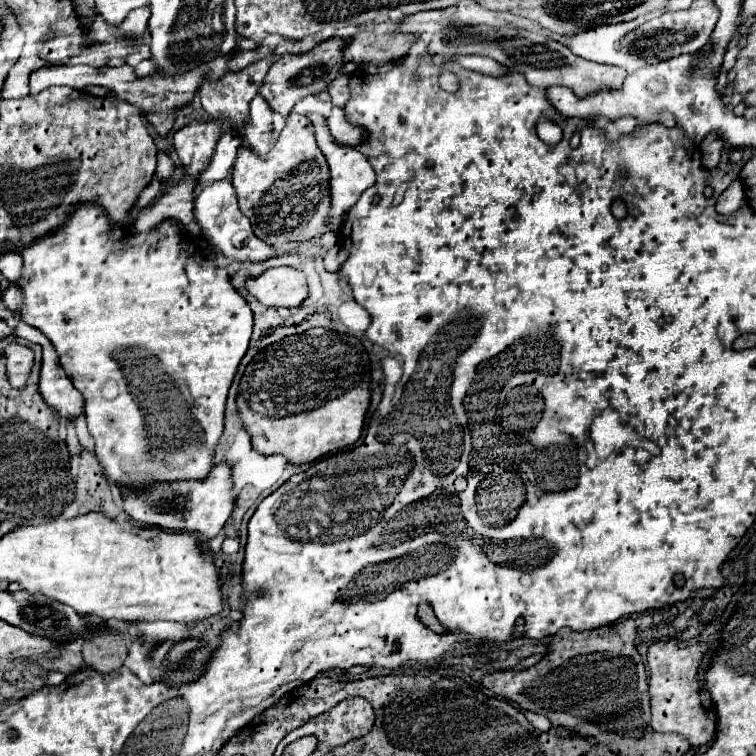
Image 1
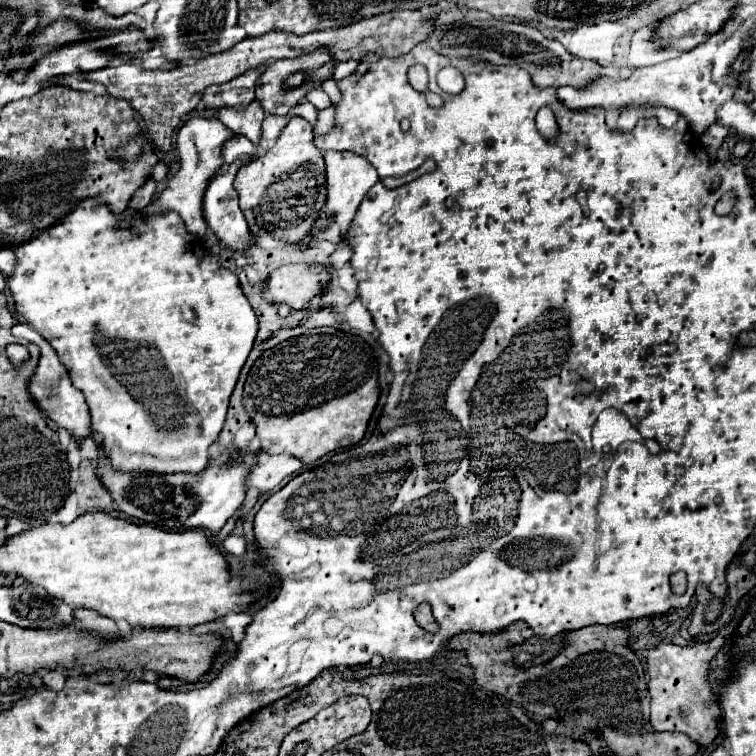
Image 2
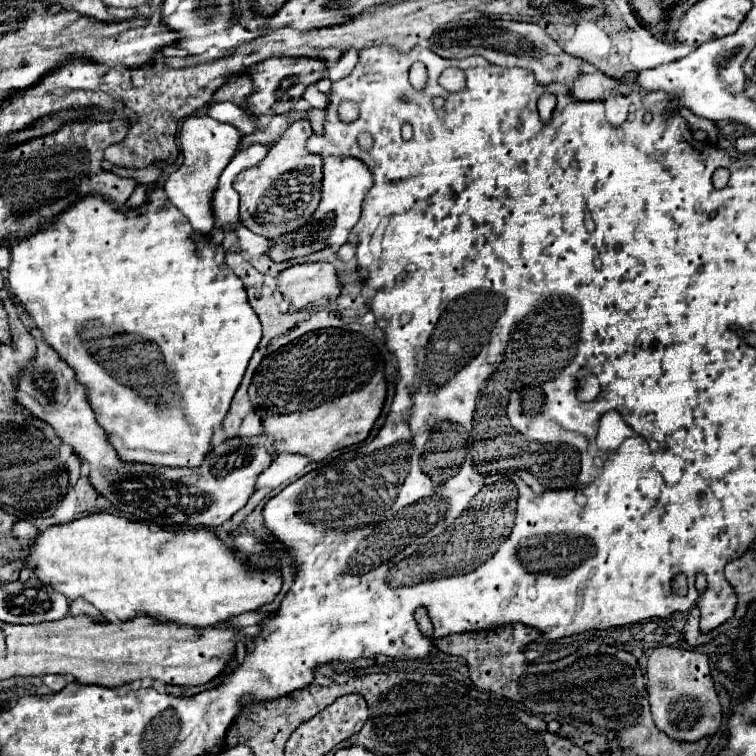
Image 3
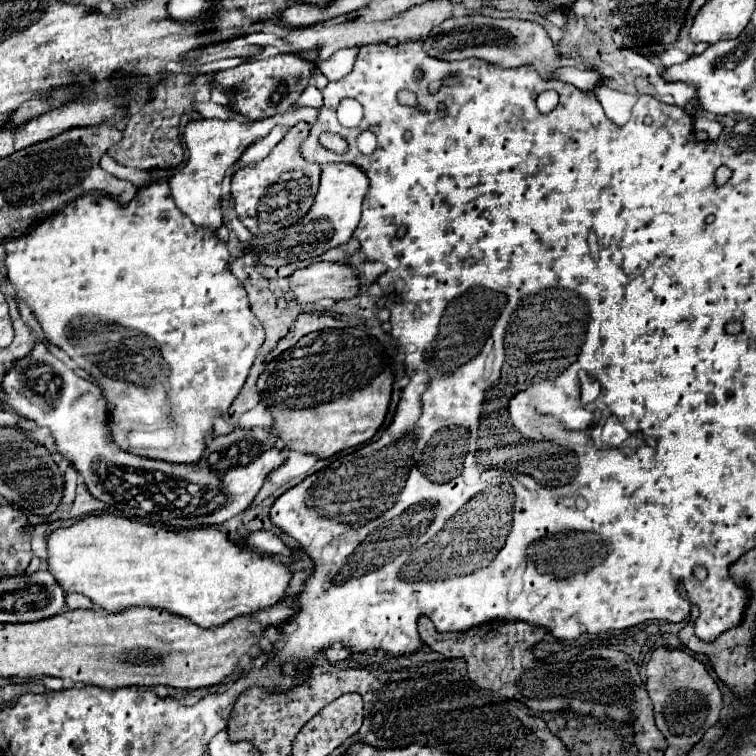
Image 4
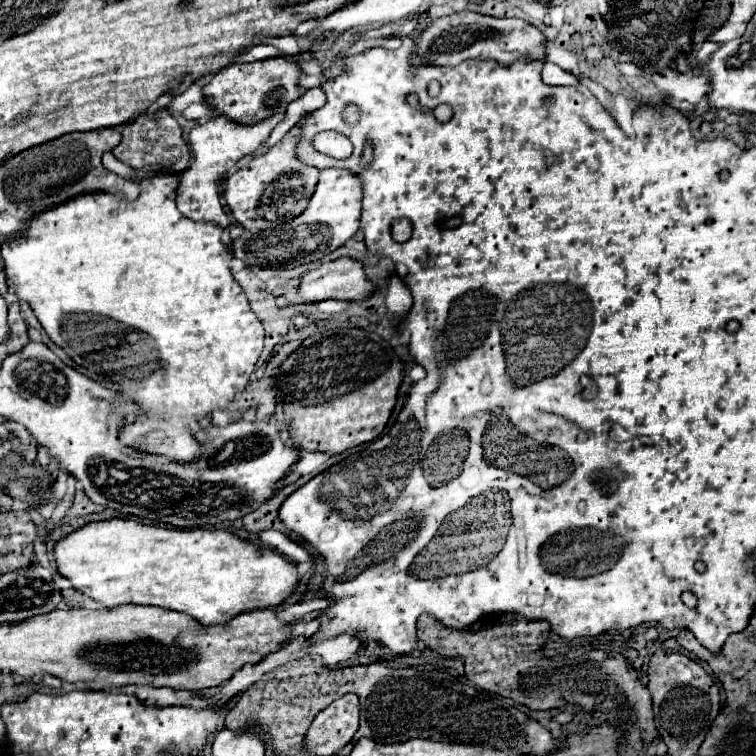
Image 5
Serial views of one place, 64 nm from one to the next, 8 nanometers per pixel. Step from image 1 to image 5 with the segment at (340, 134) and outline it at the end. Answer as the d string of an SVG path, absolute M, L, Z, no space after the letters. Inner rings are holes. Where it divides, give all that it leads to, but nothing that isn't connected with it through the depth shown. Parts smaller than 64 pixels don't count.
M278 113L268 120L244 126L244 124L234 124L226 116L216 116L206 124L194 126L188 134L188 142L192 148L192 166L180 174L180 184L176 188L178 210L194 222L214 222L214 224L220 224L222 228L229 226L232 241L240 237L243 233L242 226L236 222L230 222L220 204L220 188L224 184L224 176L228 174L230 168L234 168L234 164L242 156L254 154L256 148L270 136L272 128L282 120L284 120L284 113Z

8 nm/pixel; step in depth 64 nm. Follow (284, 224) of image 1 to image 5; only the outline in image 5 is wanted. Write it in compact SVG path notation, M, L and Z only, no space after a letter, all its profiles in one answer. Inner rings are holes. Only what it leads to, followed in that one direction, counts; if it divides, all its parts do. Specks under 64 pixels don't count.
M294 126L276 146L266 154L254 156L246 166L238 168L226 178L224 196L236 222L250 230L260 232L278 224L290 222L308 206L318 184L318 168L306 166L296 156L296 144L302 138L302 126Z

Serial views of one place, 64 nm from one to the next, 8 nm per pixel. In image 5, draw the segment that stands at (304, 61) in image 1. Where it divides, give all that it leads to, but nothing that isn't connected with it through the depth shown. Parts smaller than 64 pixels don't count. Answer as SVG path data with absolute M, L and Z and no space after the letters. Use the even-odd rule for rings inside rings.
M288 56L266 58L252 64L232 64L222 68L210 84L204 86L204 96L220 114L226 114L240 124L256 124L278 112L286 112L288 104L300 98L300 76L302 68Z

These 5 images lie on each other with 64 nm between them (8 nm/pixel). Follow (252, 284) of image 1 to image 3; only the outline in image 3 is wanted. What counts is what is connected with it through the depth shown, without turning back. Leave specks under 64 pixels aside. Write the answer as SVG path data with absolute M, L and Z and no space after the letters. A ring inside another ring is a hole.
M328 262L294 264L280 272L278 292L296 310L302 310L320 298L336 298L340 294L336 268Z

